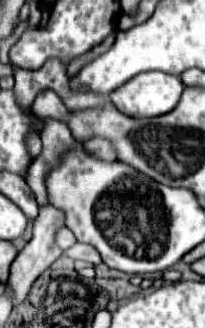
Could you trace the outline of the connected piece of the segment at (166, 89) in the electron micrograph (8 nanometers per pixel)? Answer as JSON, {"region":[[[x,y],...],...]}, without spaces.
{"region":[[[148,71],[130,79],[120,91],[114,91],[110,101],[126,115],[158,117],[178,105],[182,91],[184,83],[180,77],[162,71]]]}

